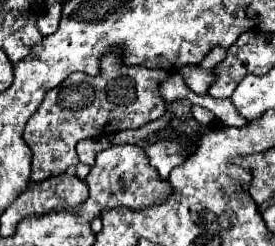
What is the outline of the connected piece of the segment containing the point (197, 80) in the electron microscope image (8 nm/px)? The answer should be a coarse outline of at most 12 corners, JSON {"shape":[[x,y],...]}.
{"shape":[[185,66],[185,84],[197,94],[205,94],[213,82],[213,72],[199,66]]}

